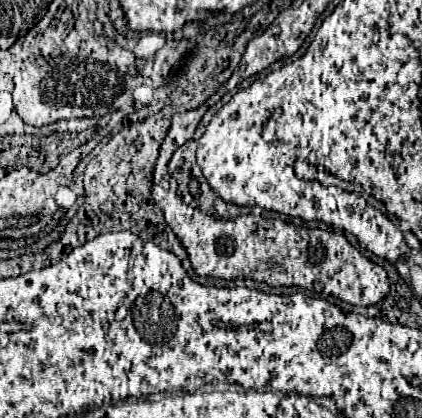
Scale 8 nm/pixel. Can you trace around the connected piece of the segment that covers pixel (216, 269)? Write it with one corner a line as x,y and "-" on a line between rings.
227,86
225,90
215,92
199,108
179,112
173,116
167,136
159,148
155,172
151,176
151,198
161,208
167,226
175,232
181,246
187,250
195,274
223,280
251,278
269,286
301,286
305,290
325,292
355,306
371,306
381,302
389,294
387,272
381,266
373,264
369,258
365,258
357,248
353,248
341,232
304,232
306,229
302,230
293,224
278,226
278,221
281,220
276,219
273,220
273,224
265,224
265,220
255,220
253,216
241,216
229,222
221,222
209,218
207,214
201,214
201,210
185,206
177,198
177,184
169,178
167,170
169,158
179,146
183,146
193,136
203,114
209,110
209,106
219,102
223,94
227,94

